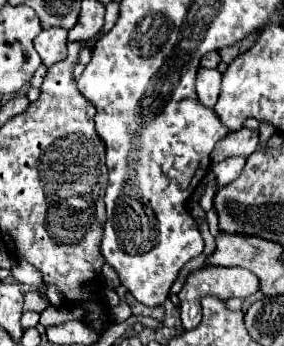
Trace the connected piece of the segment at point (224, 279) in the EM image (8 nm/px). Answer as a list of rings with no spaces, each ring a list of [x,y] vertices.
[[[201,268],[201,270],[195,270],[187,276],[187,282],[185,282],[183,290],[179,292],[183,326],[185,326],[185,330],[199,326],[203,296],[219,296],[221,300],[229,300],[229,298],[243,298],[245,300],[257,292],[259,292],[259,280],[249,270],[243,270],[243,268]]]

